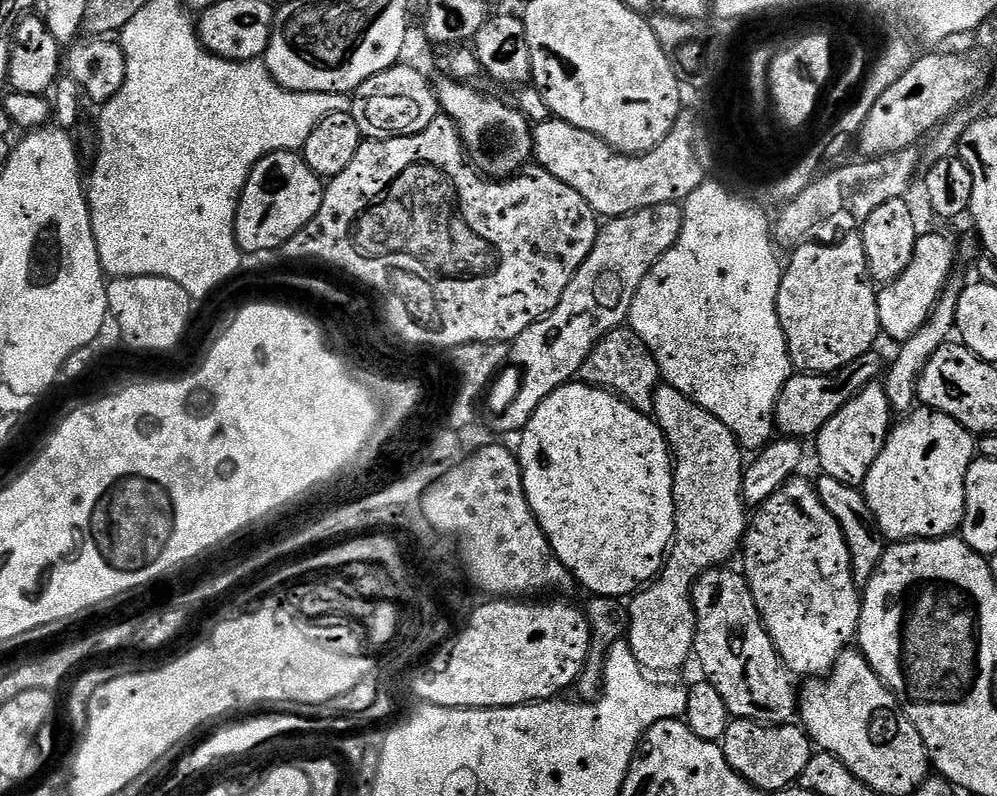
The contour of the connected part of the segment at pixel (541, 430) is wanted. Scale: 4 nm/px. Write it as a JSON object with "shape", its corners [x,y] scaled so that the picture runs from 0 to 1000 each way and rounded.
{"shape":[[[575,480],[565,482],[563,487],[556,490],[556,495],[546,501],[544,510],[536,515],[526,541],[521,544],[520,553],[522,553],[522,563],[520,562],[522,594],[530,634],[544,661],[556,696],[562,702],[564,711],[568,711],[574,720],[575,730],[579,735],[583,734],[588,742],[595,744],[593,747],[598,751],[630,751],[641,744],[647,734],[654,732],[666,711],[678,670],[678,637],[674,619],[676,574],[670,562],[670,552],[658,534],[657,526],[653,521],[640,516],[634,508],[623,503],[617,492],[611,492],[608,487],[598,487],[595,482]]]}

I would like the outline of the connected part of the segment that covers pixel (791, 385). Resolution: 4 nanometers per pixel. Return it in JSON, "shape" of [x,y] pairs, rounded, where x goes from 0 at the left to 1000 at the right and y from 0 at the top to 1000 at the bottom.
{"shape":[[[873,441],[834,470],[791,472],[788,485],[784,485],[778,500],[776,533],[781,546],[786,550],[817,549],[824,540],[824,535],[828,535],[828,530],[832,530],[832,525],[837,525],[837,520],[841,520],[845,510],[849,510],[849,505],[856,503],[870,482],[876,481],[884,471],[883,452],[879,446],[878,441]]]}

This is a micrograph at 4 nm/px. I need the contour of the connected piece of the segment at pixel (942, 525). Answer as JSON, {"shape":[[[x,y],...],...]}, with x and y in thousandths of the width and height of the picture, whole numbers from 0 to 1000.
{"shape":[[[920,511],[914,521],[904,528],[907,529],[892,541],[891,553],[869,595],[865,609],[867,628],[871,632],[871,642],[875,644],[882,672],[888,680],[941,678],[958,670],[967,649],[967,607],[971,588],[980,572],[980,554],[976,544],[957,530],[957,525],[935,513]]]}

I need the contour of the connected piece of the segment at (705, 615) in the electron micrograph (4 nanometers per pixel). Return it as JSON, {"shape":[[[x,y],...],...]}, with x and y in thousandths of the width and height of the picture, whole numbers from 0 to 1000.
{"shape":[[[730,711],[710,714],[694,737],[694,760],[698,768],[696,829],[702,833],[703,842],[710,848],[707,849],[709,858],[714,859],[720,872],[724,872],[724,882],[728,882],[731,901],[757,905],[766,911],[789,911],[800,894],[796,864],[794,869],[795,856],[790,840],[782,833],[782,823],[776,817],[762,780],[749,729],[741,717],[733,719],[732,715]]]}

